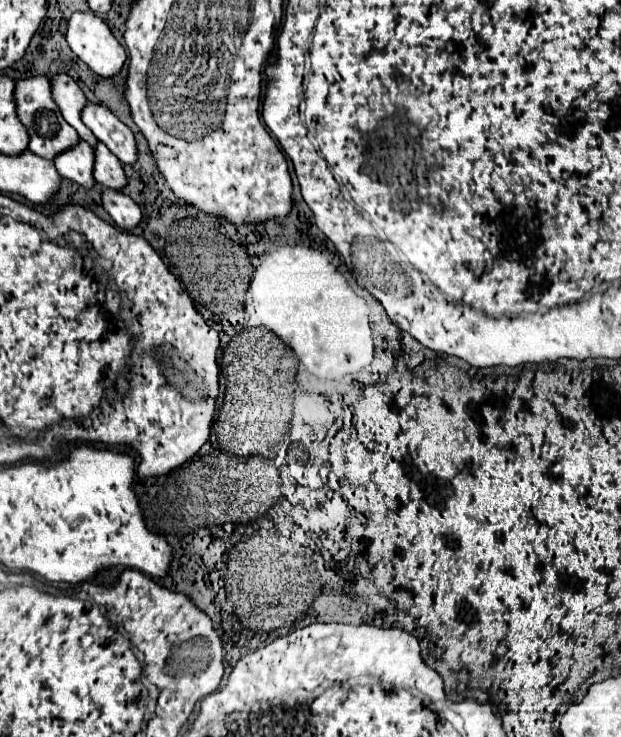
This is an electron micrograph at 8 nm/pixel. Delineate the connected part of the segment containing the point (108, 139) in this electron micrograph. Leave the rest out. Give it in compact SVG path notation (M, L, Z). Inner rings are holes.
M87 103L81 111L81 117L93 135L103 141L119 157L121 163L135 163L137 149L131 129L123 125L105 105Z

